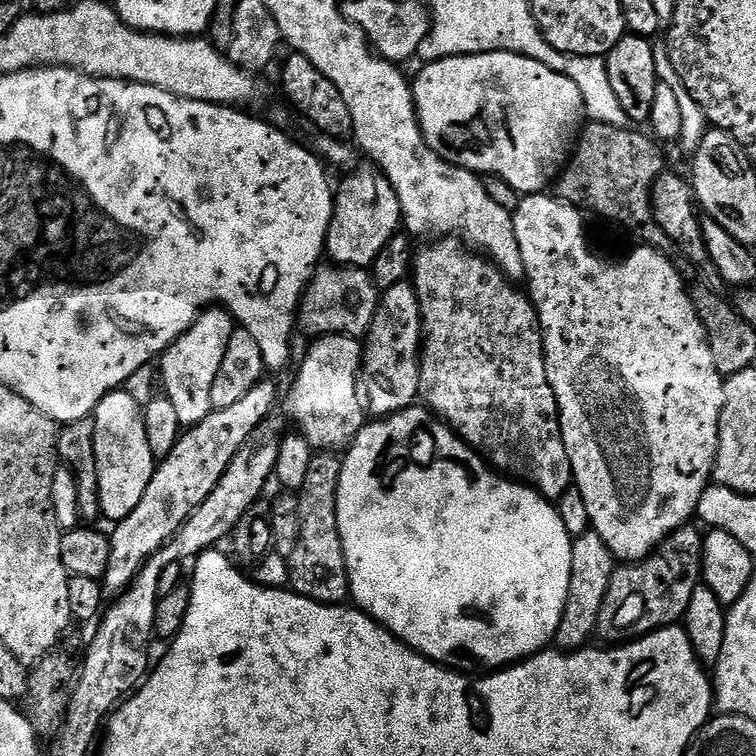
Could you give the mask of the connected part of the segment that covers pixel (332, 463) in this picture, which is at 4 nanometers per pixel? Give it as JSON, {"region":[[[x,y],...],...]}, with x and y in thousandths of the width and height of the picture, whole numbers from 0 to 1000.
{"region":[[[423,595],[414,602],[405,622],[405,638],[394,647],[394,722],[389,722],[389,733],[380,737],[385,782],[435,802],[454,800],[463,788],[458,738],[447,701],[447,638],[452,632],[454,615],[455,610],[446,599]]]}

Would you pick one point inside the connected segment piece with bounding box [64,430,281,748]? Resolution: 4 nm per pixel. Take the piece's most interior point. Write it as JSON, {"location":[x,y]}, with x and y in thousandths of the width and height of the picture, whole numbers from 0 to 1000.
{"location":[153,878]}

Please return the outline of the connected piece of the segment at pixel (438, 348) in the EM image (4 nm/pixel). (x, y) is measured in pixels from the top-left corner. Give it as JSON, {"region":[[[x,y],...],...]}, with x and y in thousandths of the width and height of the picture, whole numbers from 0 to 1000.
{"region":[[[577,315],[561,329],[552,332],[548,339],[548,348],[542,361],[544,374],[553,389],[556,401],[556,414],[561,427],[561,448],[556,463],[556,522],[567,545],[573,550],[582,552],[608,581],[616,583],[628,598],[635,599],[642,610],[657,626],[676,632],[687,639],[697,640],[701,646],[708,646],[716,651],[724,661],[739,663],[743,653],[749,653],[751,646],[758,644],[757,618],[751,597],[743,579],[741,567],[741,538],[733,526],[733,516],[725,504],[722,495],[722,474],[720,472],[720,443],[714,440],[714,417],[709,414],[708,405],[704,403],[697,385],[688,386],[681,374],[668,365],[665,357],[659,351],[652,349],[644,339],[634,332],[626,331],[612,316],[608,315]]]}

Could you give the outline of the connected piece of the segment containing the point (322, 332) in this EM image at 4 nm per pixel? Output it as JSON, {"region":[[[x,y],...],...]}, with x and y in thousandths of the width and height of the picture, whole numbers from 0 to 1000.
{"region":[[[425,352],[413,364],[407,381],[397,397],[394,429],[409,439],[409,446],[468,444],[485,446],[503,403],[504,382],[499,381],[491,358],[479,354]]]}

